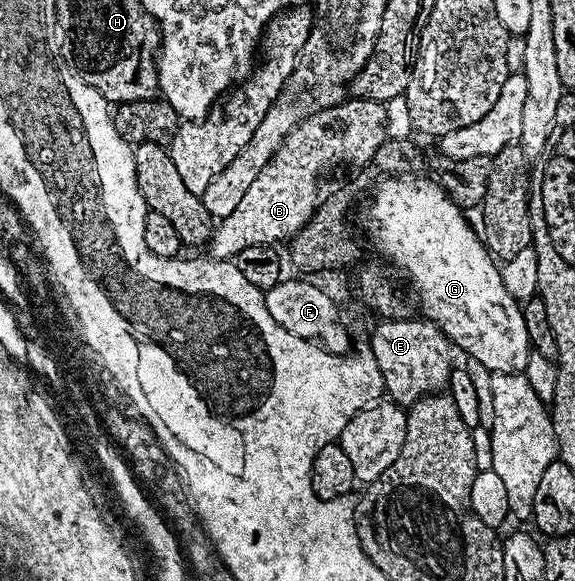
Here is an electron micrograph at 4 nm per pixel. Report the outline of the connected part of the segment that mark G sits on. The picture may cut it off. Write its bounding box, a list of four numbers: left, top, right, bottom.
[366,175,532,373]

